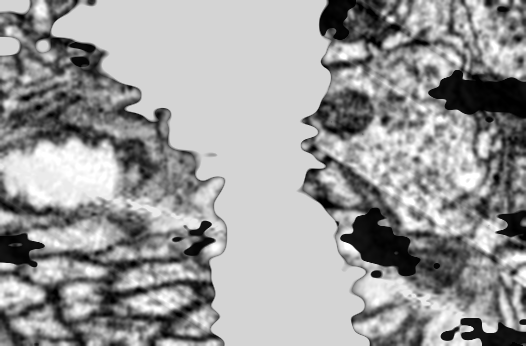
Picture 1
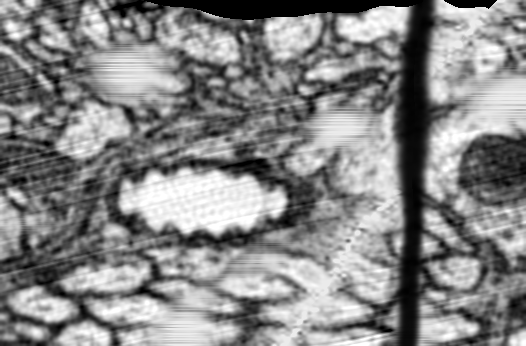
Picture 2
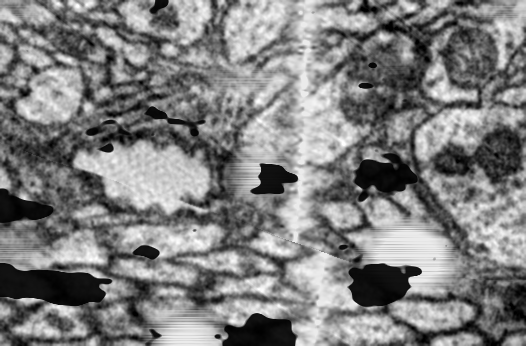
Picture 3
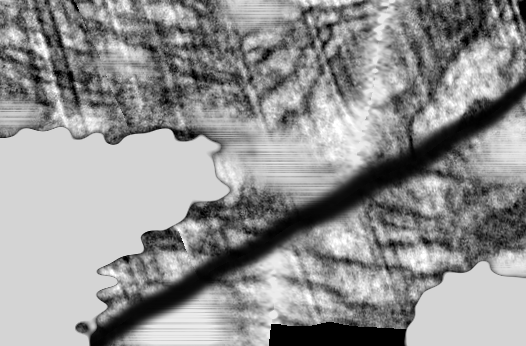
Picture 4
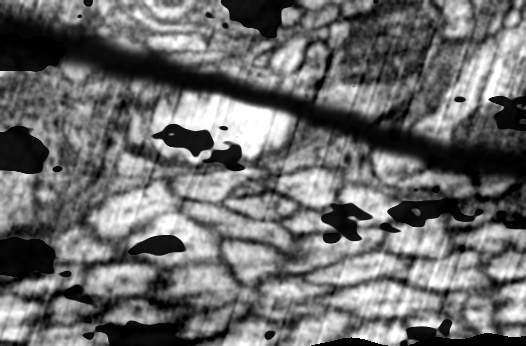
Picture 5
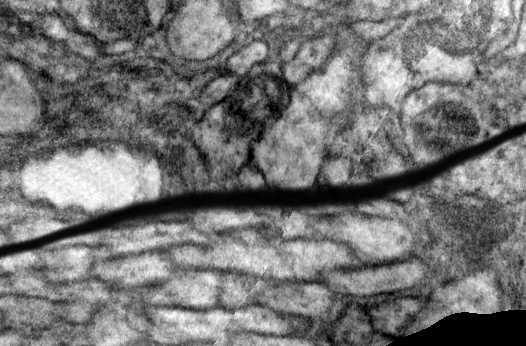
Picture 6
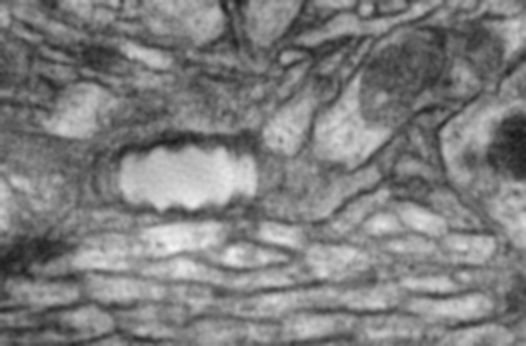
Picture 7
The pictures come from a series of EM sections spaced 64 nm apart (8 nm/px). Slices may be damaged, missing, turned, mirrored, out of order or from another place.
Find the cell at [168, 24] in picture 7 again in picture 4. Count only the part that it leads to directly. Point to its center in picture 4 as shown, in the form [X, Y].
[121, 0]

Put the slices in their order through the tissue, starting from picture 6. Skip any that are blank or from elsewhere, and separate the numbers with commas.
6, 1, 3, 7, 2, 4, 5

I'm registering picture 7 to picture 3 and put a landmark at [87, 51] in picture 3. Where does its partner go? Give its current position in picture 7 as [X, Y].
[100, 61]

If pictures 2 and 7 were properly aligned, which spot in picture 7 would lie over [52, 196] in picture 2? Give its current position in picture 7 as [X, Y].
[55, 180]

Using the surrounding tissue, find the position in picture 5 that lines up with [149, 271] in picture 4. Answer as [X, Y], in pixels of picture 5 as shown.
[165, 191]

